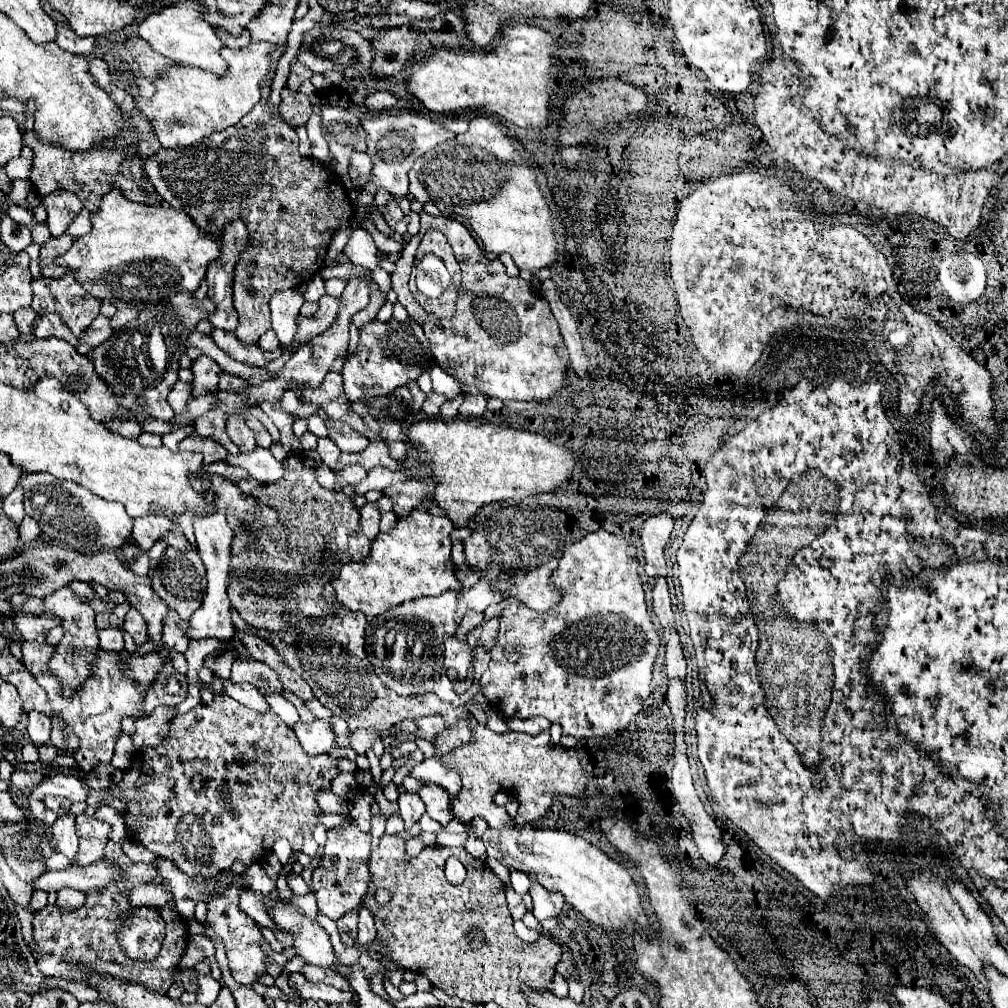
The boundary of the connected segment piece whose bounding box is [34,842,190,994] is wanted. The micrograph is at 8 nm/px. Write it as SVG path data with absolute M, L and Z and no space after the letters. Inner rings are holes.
M116 842L106 844L102 860L112 860L112 864L116 864L116 868L120 868L120 872L124 872L124 876L118 880L118 884L110 884L110 886L98 888L96 892L88 892L84 906L76 908L74 912L62 910L56 904L48 904L46 908L36 912L34 946L38 950L38 970L44 976L54 976L54 978L82 982L82 984L88 984L90 976L94 976L94 974L104 974L104 976L112 976L112 978L118 978L118 980L124 980L130 984L144 984L146 988L166 994L168 988L174 984L174 980L172 980L174 968L178 966L178 962L184 956L186 946L188 946L188 938L190 938L188 922L182 920L182 916L176 912L176 904L172 898L166 906L158 908L160 916L166 922L166 932L168 932L164 938L160 956L156 960L148 960L148 962L138 962L138 960L124 956L124 950L120 948L120 944L116 940L116 932L120 930L120 924L124 924L124 920L126 920L124 914L134 910L130 906L128 892L134 886L142 886L142 884L162 884L162 880L160 880L158 868L154 864L132 862L124 854L122 846Z

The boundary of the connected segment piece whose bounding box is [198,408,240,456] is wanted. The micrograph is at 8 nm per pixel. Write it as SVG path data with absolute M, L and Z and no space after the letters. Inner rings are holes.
M218 408L206 412L204 416L198 418L198 434L220 442L234 456L240 454L240 448L236 448L236 444L232 444L232 440L226 434L226 418Z

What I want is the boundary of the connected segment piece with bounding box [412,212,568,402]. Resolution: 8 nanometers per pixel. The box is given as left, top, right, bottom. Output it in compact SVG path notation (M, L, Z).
M420 212L420 222L436 222L436 228L444 232L450 246L454 248L454 256L462 268L462 288L456 302L456 314L452 318L436 318L436 316L412 316L416 322L422 324L426 338L430 340L432 356L440 366L450 366L454 372L452 376L476 386L482 394L500 400L550 400L552 396L560 394L566 386L566 366L558 356L558 346L562 344L562 336L558 334L558 324L550 312L548 302L538 296L528 282L520 276L510 278L504 270L500 260L488 260L482 250L478 248L476 240L470 236L464 224L450 220L450 218L434 218L426 212Z

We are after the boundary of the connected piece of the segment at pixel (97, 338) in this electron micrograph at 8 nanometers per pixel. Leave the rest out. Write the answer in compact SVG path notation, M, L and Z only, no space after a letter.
M100 314L100 316L96 318L96 322L92 322L92 324L88 326L88 330L84 332L84 336L82 336L80 340L86 342L88 346L98 346L98 344L102 344L104 340L108 340L108 338L112 336L112 332L114 332L114 328L110 326L110 318L104 316L104 314Z

